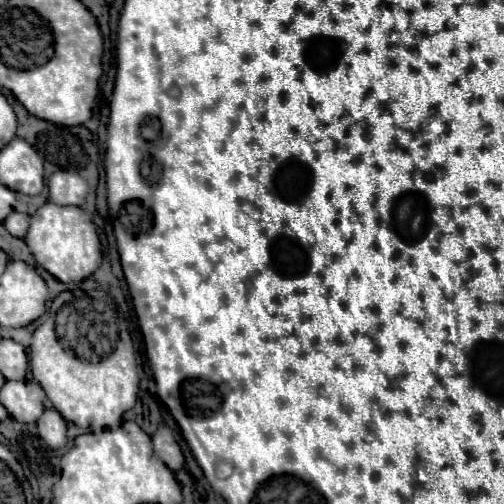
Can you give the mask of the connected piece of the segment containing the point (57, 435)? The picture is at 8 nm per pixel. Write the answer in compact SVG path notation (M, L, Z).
M48 407L36 425L38 425L40 437L52 449L60 449L66 445L66 421L60 417L60 413L56 413L56 409Z

